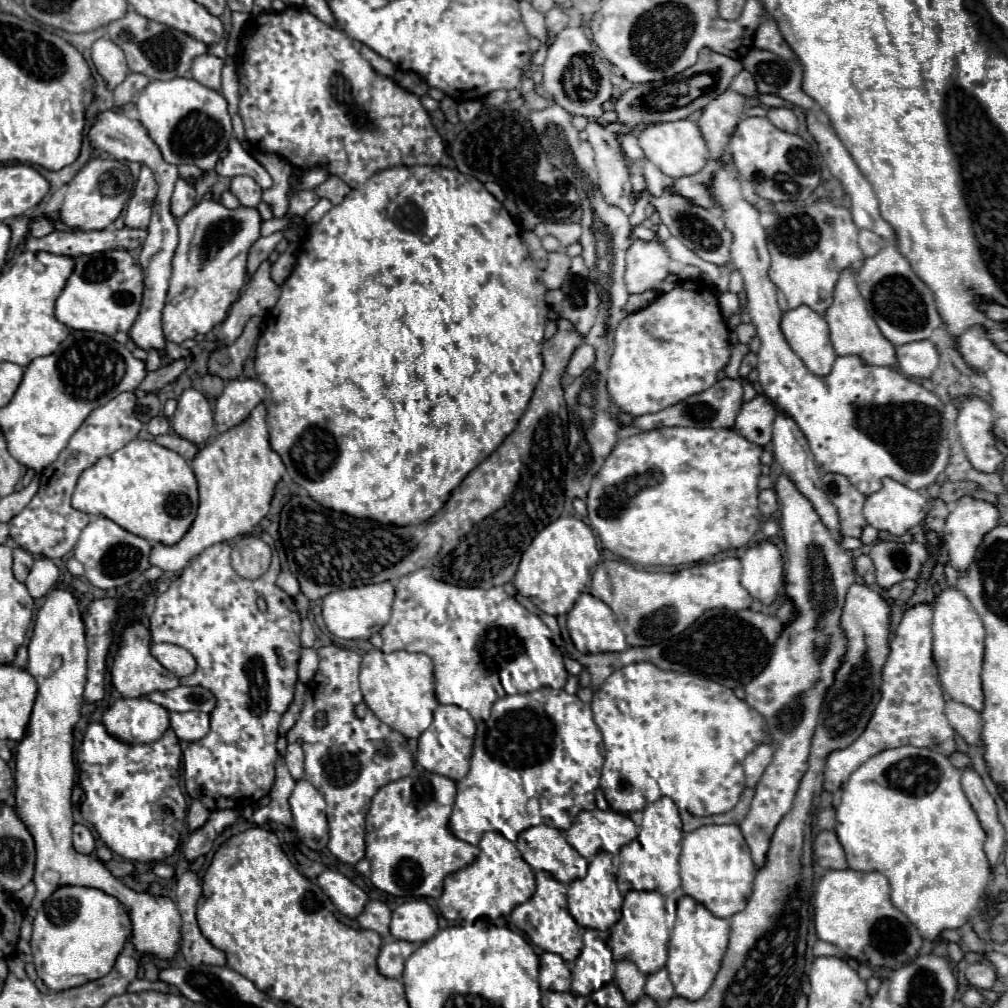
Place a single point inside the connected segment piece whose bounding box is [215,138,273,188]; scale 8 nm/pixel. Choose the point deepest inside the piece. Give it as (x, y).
(235, 161)

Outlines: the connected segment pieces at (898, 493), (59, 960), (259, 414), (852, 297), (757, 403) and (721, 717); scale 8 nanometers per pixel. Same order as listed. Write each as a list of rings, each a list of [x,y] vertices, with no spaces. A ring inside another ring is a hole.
[[[883,480],[883,488],[871,496],[867,496],[865,506],[863,506],[863,516],[867,520],[867,524],[871,524],[877,530],[885,530],[891,536],[903,536],[909,530],[917,528],[923,524],[927,512],[931,510],[929,500],[917,492],[917,490],[909,490],[907,486],[895,482],[895,480]]]
[[[57,888],[33,920],[31,952],[37,976],[55,992],[99,980],[113,968],[129,932],[131,920],[117,898],[97,888]]]
[[[257,404],[247,420],[205,444],[199,450],[199,454],[191,460],[191,466],[199,484],[199,512],[195,524],[191,526],[191,532],[187,532],[187,536],[175,548],[157,544],[151,550],[151,564],[167,572],[183,570],[191,558],[195,558],[213,544],[231,542],[237,536],[249,534],[253,526],[257,526],[267,516],[271,508],[271,498],[275,496],[275,486],[281,480],[285,468],[279,454],[271,450],[267,440],[265,404]],[[233,486],[245,486],[241,488],[243,492],[237,492],[235,510]]]
[[[843,272],[843,276],[839,278],[839,284],[835,286],[835,304],[827,310],[827,324],[831,332],[831,342],[839,356],[859,356],[865,364],[871,366],[895,366],[895,346],[879,332],[875,320],[867,312],[865,300],[857,290],[853,272]]]
[[[757,394],[751,402],[745,402],[737,416],[737,432],[747,436],[753,444],[767,446],[771,442],[771,426],[775,420],[775,406],[765,394]]]
[[[651,662],[629,664],[615,670],[595,692],[591,708],[595,722],[603,732],[607,768],[611,768],[611,764],[619,764],[619,760],[627,760],[627,756],[643,760],[643,768],[647,768],[647,772],[659,780],[663,796],[669,796],[677,808],[683,808],[693,816],[723,814],[739,802],[739,796],[745,788],[743,762],[765,736],[763,716],[747,702],[739,700],[733,690],[701,676],[663,672]]]

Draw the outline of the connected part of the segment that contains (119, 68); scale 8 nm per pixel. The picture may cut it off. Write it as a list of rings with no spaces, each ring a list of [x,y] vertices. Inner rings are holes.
[[[99,38],[93,44],[91,58],[97,72],[107,80],[109,88],[115,88],[117,84],[121,84],[129,74],[125,52],[109,38]]]

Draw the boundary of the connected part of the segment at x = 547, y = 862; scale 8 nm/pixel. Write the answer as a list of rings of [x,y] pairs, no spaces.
[[[535,826],[519,834],[517,848],[533,870],[545,870],[559,882],[573,882],[587,874],[587,860],[553,826]]]

